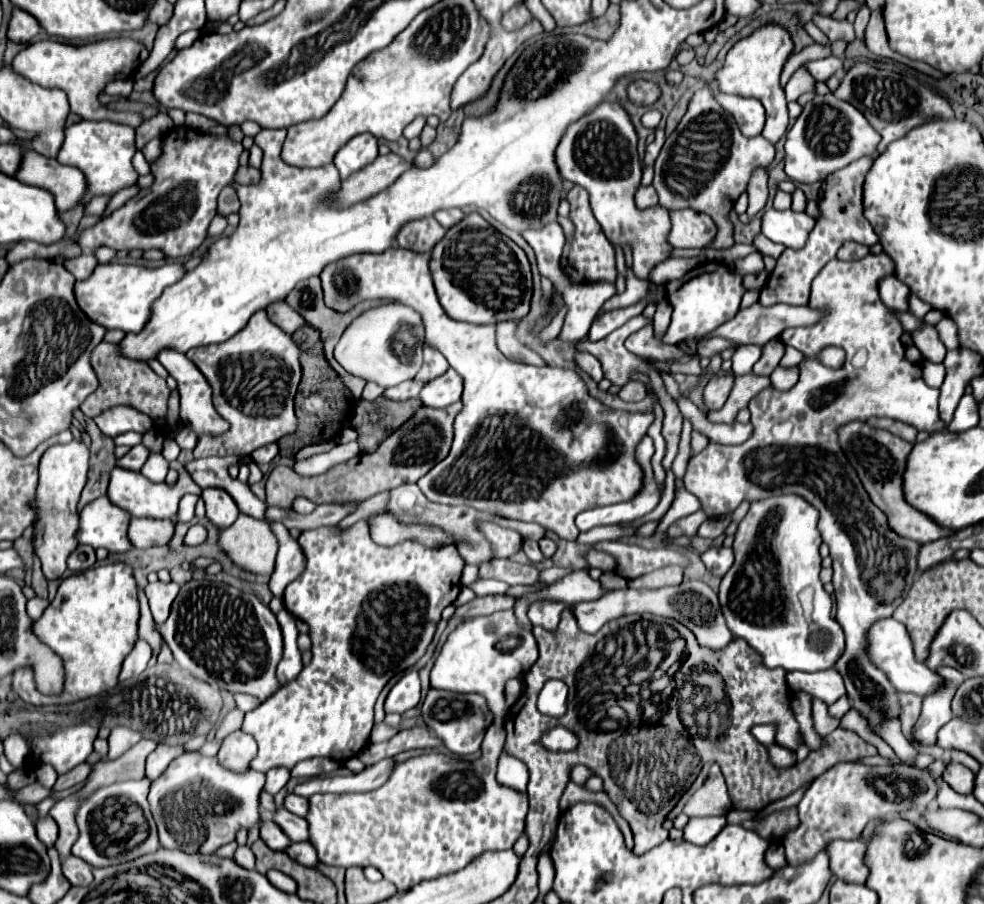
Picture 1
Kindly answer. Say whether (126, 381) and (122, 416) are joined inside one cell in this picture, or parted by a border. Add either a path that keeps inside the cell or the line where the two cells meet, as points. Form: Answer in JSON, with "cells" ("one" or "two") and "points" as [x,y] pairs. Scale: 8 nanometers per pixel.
{"cells":"two","points":[[94,420],[108,409],[128,406],[150,417],[153,428]]}

